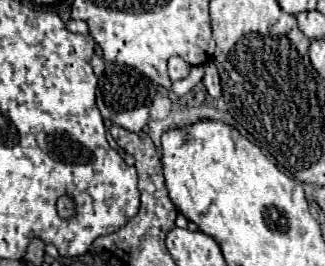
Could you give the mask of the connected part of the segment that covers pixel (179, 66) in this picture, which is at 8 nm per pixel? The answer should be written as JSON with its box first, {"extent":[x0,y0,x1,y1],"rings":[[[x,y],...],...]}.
{"extent":[168,56,190,82],"rings":[[[172,56],[172,58],[168,60],[168,74],[170,74],[172,82],[186,78],[188,72],[190,72],[190,64],[188,64],[186,60],[182,60],[180,56]]]}

